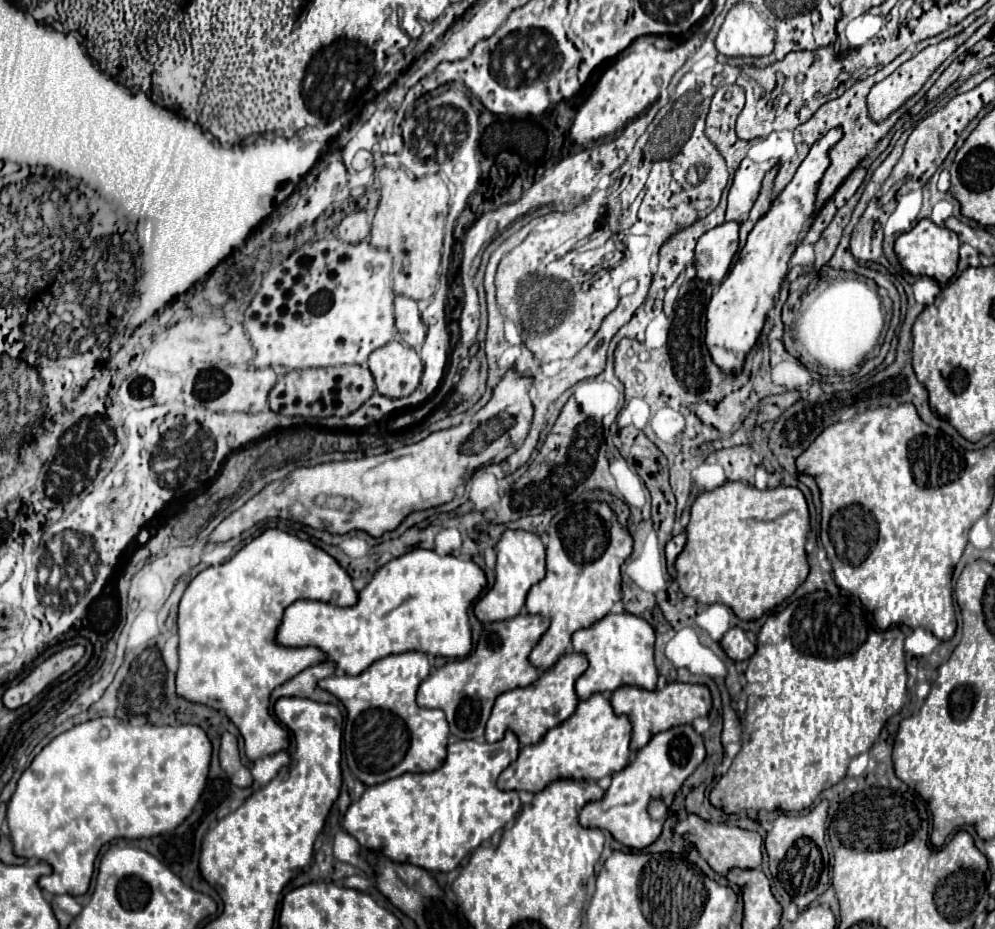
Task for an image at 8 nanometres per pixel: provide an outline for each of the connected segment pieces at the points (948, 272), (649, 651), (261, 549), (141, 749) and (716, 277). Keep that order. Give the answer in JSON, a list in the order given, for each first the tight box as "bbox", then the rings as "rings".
[{"bbox":[894,218,960,284],"rings":[[[930,218],[920,220],[910,232],[898,236],[898,240],[894,244],[896,256],[908,272],[912,272],[914,276],[928,276],[928,278],[936,280],[938,284],[946,284],[956,274],[958,248],[960,248],[960,240],[958,240],[956,232],[936,226]]]},{"bbox":[572,612,658,698],"rings":[[[630,612],[606,614],[592,626],[576,630],[572,634],[572,646],[576,652],[588,656],[588,670],[576,680],[578,698],[588,698],[596,692],[612,692],[622,684],[634,684],[646,690],[656,688],[658,670],[654,664],[654,628],[640,616]]]},{"bbox":[176,528,358,760],"rings":[[[268,528],[252,542],[248,542],[240,552],[236,552],[228,562],[210,566],[202,570],[186,588],[178,607],[179,668],[176,672],[176,692],[188,702],[214,706],[224,710],[224,714],[236,724],[244,738],[244,750],[250,760],[270,756],[274,752],[286,750],[288,730],[280,726],[268,712],[270,692],[294,678],[308,666],[324,660],[318,648],[286,648],[274,642],[276,630],[280,626],[284,610],[300,600],[322,600],[334,606],[354,606],[358,592],[352,586],[348,572],[322,548],[300,540],[280,528]]]},{"bbox":[6,716,210,894],"rings":[[[146,716],[130,720],[94,718],[62,732],[24,770],[8,802],[6,820],[14,854],[24,858],[36,856],[52,866],[54,872],[38,880],[40,888],[52,894],[86,894],[94,872],[94,858],[104,842],[112,838],[150,838],[172,832],[184,822],[206,786],[210,754],[210,740],[200,726],[156,726]]]},{"bbox":[694,222,740,282],"rings":[[[724,222],[722,226],[716,226],[712,230],[708,230],[704,236],[700,236],[698,244],[696,244],[696,254],[694,254],[694,268],[696,268],[696,276],[704,282],[720,282],[732,264],[732,256],[738,250],[738,230],[740,224],[738,222]]]}]

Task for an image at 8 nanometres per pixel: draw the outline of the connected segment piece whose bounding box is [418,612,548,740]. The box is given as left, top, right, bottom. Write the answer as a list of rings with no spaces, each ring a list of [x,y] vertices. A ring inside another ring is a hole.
[[[520,612],[510,620],[486,622],[476,650],[464,660],[446,662],[430,674],[418,688],[418,706],[438,708],[446,714],[450,732],[456,738],[482,740],[484,726],[498,694],[522,686],[530,686],[538,678],[538,668],[528,660],[534,642],[548,630],[548,620],[540,614]]]

